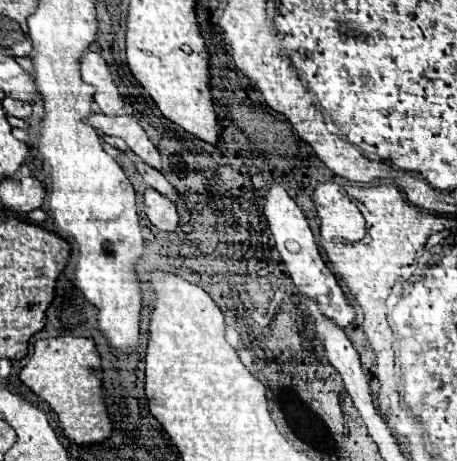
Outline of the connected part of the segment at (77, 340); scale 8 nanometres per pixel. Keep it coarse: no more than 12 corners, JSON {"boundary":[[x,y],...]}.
{"boundary":[[92,339],[36,341],[18,377],[56,411],[66,439],[112,425]]}

